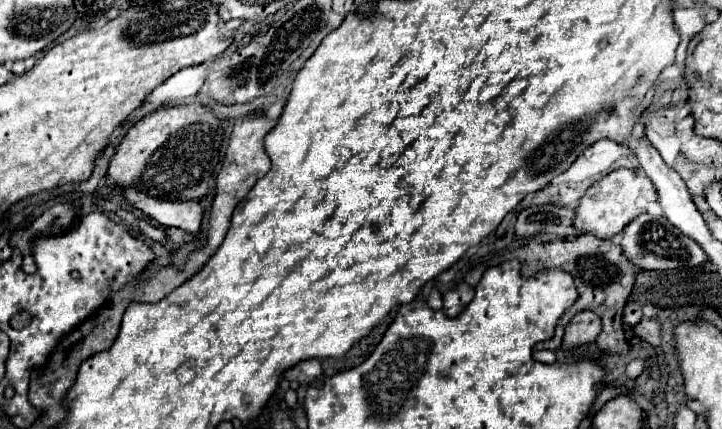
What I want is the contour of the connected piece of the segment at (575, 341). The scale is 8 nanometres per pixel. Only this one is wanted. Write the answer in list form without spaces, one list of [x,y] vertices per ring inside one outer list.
[[[581,310],[573,316],[573,320],[565,326],[563,348],[571,350],[575,346],[585,346],[595,342],[601,332],[601,318],[593,310]]]

